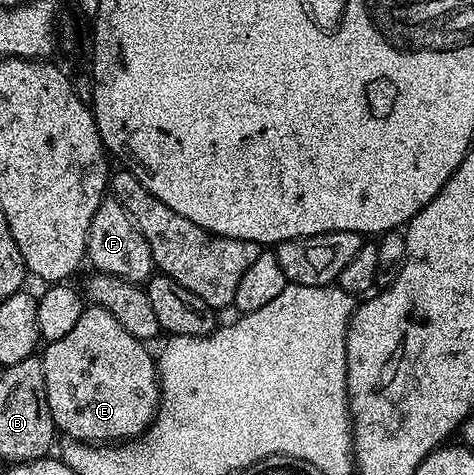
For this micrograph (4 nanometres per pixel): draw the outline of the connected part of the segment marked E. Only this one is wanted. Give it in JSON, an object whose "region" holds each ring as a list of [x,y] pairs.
{"region":[[[96,306],[86,307],[84,314],[75,322],[75,326],[64,338],[48,341],[44,345],[39,359],[43,366],[43,378],[45,379],[45,389],[47,390],[47,406],[51,410],[51,418],[58,433],[66,432],[69,440],[83,440],[86,442],[124,442],[134,439],[141,435],[148,428],[149,423],[153,420],[153,415],[157,413],[157,405],[161,402],[161,386],[157,379],[157,366],[155,363],[154,353],[149,353],[142,341],[135,339],[107,310]]]}

